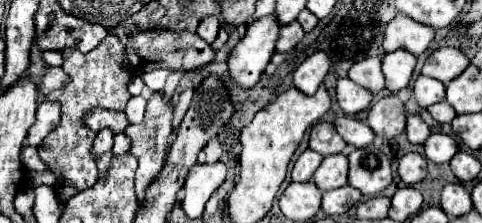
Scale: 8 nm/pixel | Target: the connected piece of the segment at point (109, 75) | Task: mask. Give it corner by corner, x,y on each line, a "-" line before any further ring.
108,35
94,51
88,51
88,53
80,53
76,49
64,49
62,69
68,71
68,75
72,77
72,81
68,84
69,90
65,91
65,88
60,92
56,90
45,99
61,103
60,125
42,141
38,155
42,157
42,161
48,163
50,171
56,173
58,177
58,185
54,189
56,195
66,195
70,199
72,195
92,187
98,181
96,161
90,153
96,133
84,127
84,115
92,111
92,107
106,107
106,109
122,111
126,107
126,101
130,99
126,85
132,77
132,67
120,39
114,35

